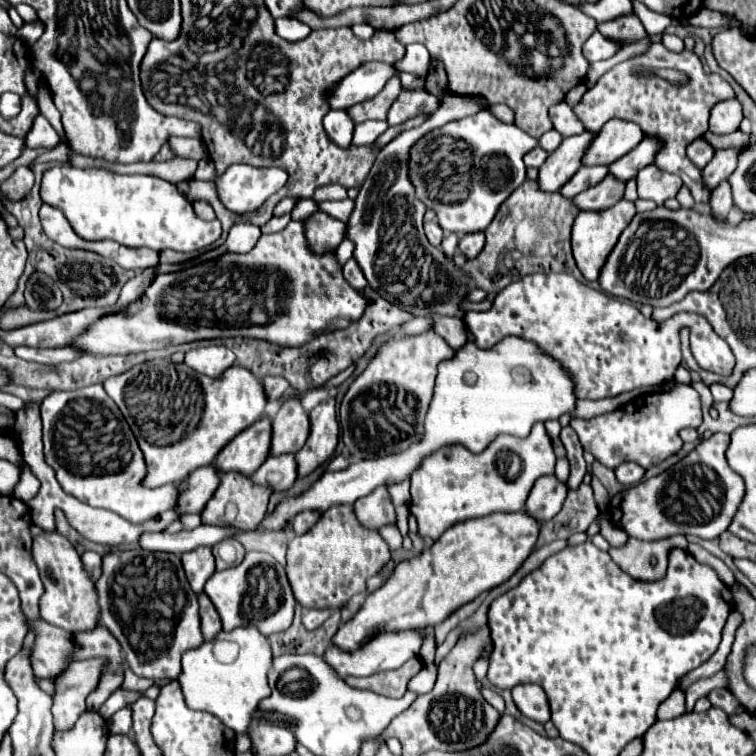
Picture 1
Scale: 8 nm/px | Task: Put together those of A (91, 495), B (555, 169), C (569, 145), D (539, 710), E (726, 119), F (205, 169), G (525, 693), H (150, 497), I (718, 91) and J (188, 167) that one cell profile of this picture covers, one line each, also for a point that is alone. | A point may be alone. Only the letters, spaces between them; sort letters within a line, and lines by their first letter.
A H
B C
D G
E
F
I
J

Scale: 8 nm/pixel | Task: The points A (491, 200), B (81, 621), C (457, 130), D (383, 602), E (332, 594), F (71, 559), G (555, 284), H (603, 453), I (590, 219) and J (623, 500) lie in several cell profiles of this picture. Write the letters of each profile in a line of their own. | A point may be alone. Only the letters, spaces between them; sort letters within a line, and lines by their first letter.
A C
B F
D
E
G
H
I
J

